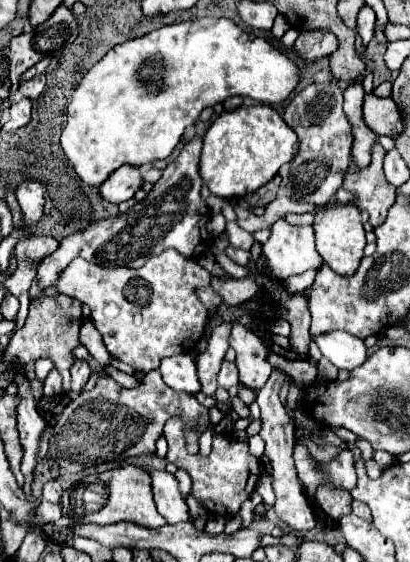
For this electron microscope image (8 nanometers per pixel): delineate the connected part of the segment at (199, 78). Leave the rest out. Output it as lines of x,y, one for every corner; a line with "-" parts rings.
206,16
192,22
162,26
146,36
114,46
88,70
74,90
72,106
68,106
68,122
60,134
60,148
84,184
100,186
108,178
100,186
100,196
106,202
120,204
130,200
142,186
142,176
136,168
168,158
186,126
194,126
204,108
216,106
232,96
250,96
262,104
284,102
296,84
298,70
292,60
274,50
264,38
240,30
228,18

